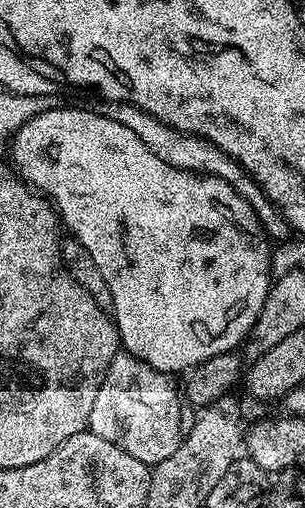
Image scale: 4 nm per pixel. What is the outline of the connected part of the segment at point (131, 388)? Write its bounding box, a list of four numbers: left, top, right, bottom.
[87,352,183,468]

